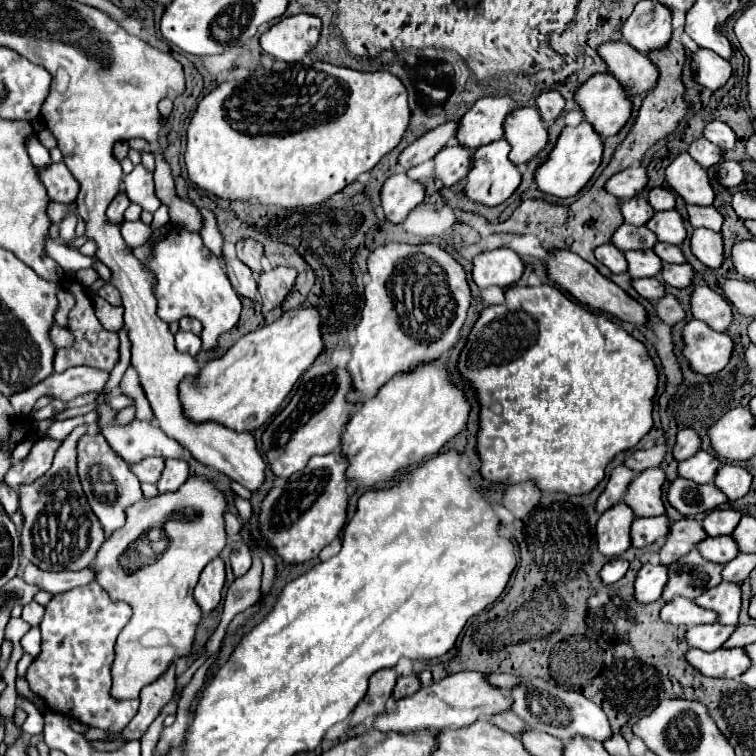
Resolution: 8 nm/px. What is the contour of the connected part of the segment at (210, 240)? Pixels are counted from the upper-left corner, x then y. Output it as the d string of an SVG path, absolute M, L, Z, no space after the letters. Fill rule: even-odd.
M200 210L202 216L204 216L204 226L202 226L202 240L204 244L220 258L222 266L224 266L224 256L222 256L222 234L218 232L218 224L216 224L216 218L212 216L210 210Z

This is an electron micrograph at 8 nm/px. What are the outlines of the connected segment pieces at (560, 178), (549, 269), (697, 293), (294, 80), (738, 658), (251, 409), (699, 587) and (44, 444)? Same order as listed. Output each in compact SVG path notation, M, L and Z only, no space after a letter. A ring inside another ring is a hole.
M582 122L576 128L568 126L562 130L558 142L554 144L544 164L536 168L534 180L538 190L552 194L556 198L570 198L570 196L576 196L586 186L586 182L600 166L600 162L602 162L602 138L594 132L594 128L588 122Z
M550 250L548 258L544 260L544 268L548 278L556 284L562 286L566 292L570 292L576 300L580 300L582 304L594 308L594 310L602 310L608 312L624 322L632 322L636 326L644 326L646 324L646 310L634 300L630 298L620 286L616 286L612 280L604 278L592 264L584 262L580 256L568 252L568 250Z
M708 286L694 288L690 296L690 312L694 318L706 322L712 330L724 332L732 322L732 308L724 296L716 294Z
M302 60L296 64L280 64L280 70L274 74L272 72L262 74L262 70L256 70L244 80L222 82L220 86L216 86L212 92L208 92L200 100L196 114L192 116L188 130L186 130L186 154L184 154L186 172L188 172L188 178L196 186L200 186L202 190L208 190L224 200L258 200L260 204L282 206L282 208L312 206L312 204L324 202L332 194L340 192L344 186L352 184L356 180L356 176L360 176L362 172L372 170L384 154L388 154L390 150L394 150L398 146L398 142L402 140L402 136L408 128L408 122L410 122L410 108L408 108L406 88L390 72L358 72L358 70L334 66L334 64L320 62L320 60Z
M690 648L686 652L686 660L700 674L714 678L738 678L750 666L750 658L742 648L720 648L714 652Z
M302 308L296 316L290 316L286 312L280 320L242 336L222 358L208 360L200 370L200 378L194 378L194 382L192 378L186 378L180 384L180 402L184 406L184 412L194 422L214 420L238 432L252 432L260 428L272 414L278 412L280 404L284 402L296 380L312 366L312 362L318 358L322 348L324 344L322 344L318 310Z
M690 550L690 554L668 566L668 582L664 586L662 600L668 602L674 596L684 596L690 600L698 598L722 582L722 568L722 564L708 562L696 550Z
M36 438L36 442L32 444L30 454L24 460L12 464L12 470L8 470L8 474L4 476L4 482L12 488L18 488L20 484L34 482L36 478L46 474L58 446L60 446L60 440Z

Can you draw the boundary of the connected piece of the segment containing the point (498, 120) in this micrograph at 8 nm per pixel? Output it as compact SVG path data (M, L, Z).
M510 96L480 98L460 120L456 130L458 144L476 150L488 142L500 140L504 118L512 112L516 102Z

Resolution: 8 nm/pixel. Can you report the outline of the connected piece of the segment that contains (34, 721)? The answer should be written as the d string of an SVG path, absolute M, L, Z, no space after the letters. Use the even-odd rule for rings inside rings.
M27 700L18 704L18 708L22 708L22 710L28 714L26 722L22 724L22 730L24 730L26 734L30 734L30 736L38 734L38 730L42 730L42 728L44 728L44 716L42 716L42 714L32 706L32 703Z

